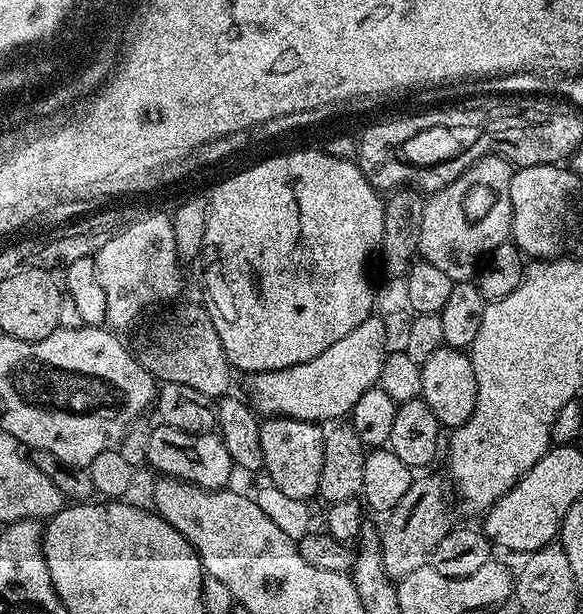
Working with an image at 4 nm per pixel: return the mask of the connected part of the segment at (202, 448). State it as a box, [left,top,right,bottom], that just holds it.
[147,424,234,490]

